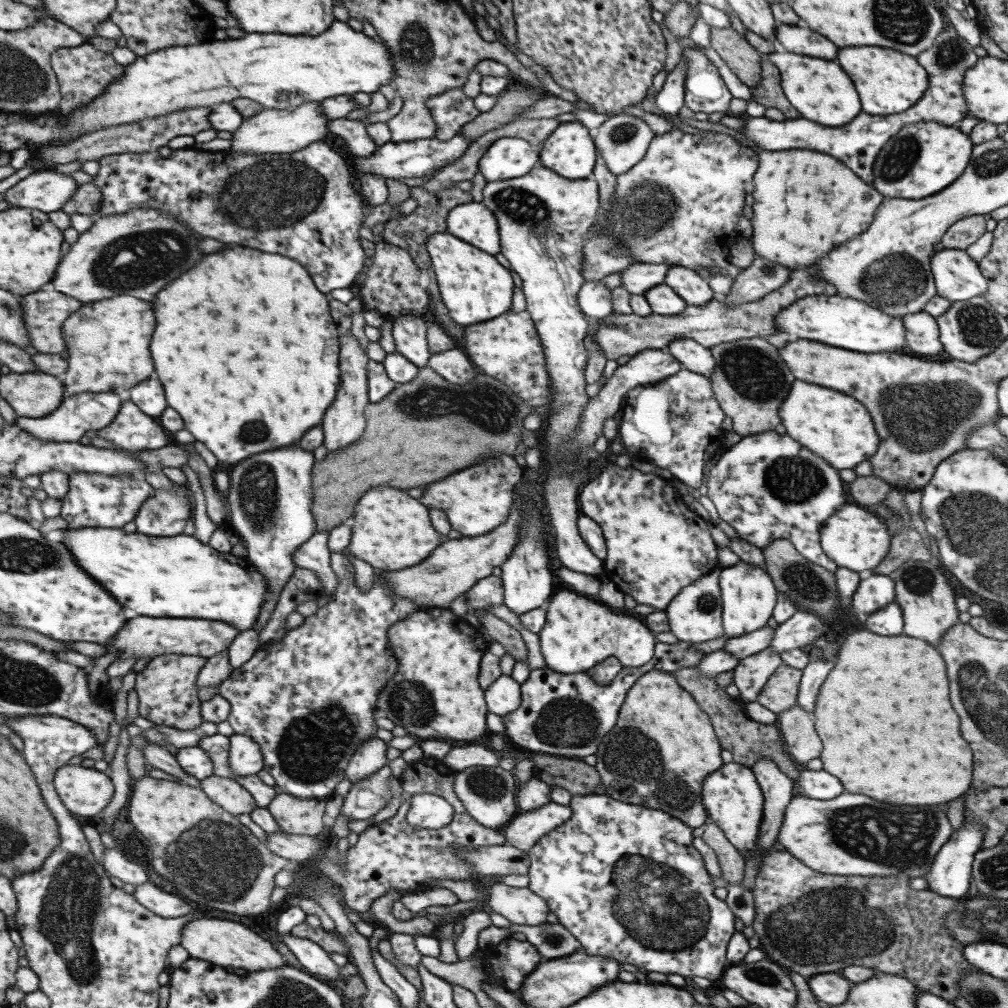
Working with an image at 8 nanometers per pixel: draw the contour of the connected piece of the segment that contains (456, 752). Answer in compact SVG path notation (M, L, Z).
M481 745L452 747L442 758L451 770L460 771L470 766L498 766L500 754Z

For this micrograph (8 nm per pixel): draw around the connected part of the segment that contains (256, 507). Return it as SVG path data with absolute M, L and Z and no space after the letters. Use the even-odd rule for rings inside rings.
M287 446L253 454L235 464L229 472L229 486L223 494L229 510L227 522L241 534L241 540L245 540L247 556L263 576L267 590L261 614L255 619L255 624L238 632L226 648L228 663L233 669L245 664L258 649L259 633L270 619L282 586L289 580L290 572L295 570L292 552L314 533L314 520L310 511L311 464L311 452L305 452L297 446Z

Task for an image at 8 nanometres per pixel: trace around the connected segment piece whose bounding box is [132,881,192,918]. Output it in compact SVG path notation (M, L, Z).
M149 881L138 884L133 890L132 897L141 906L163 918L177 918L192 911L182 899L172 893L162 891Z

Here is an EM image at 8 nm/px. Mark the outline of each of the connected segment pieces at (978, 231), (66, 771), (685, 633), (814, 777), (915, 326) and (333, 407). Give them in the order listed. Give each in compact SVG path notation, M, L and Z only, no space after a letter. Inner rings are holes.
M973 215L957 220L949 226L940 238L945 249L965 250L985 232L983 215Z
M65 764L53 774L53 786L63 807L77 816L95 819L109 805L114 786L105 772Z
M720 568L696 578L679 590L679 594L664 608L669 631L678 641L699 643L721 637L724 630L721 622L722 604L719 598L718 576Z
M801 767L794 784L795 794L811 800L832 800L843 792L839 780L821 769L813 771Z
M925 311L901 316L907 348L920 358L932 359L943 354L943 346L939 343L938 327L933 316Z
M340 333L339 338L339 388L335 399L326 408L321 419L323 428L323 444L327 450L337 450L353 440L357 440L363 434L363 408L367 406L367 356L363 354L359 342L350 333Z

